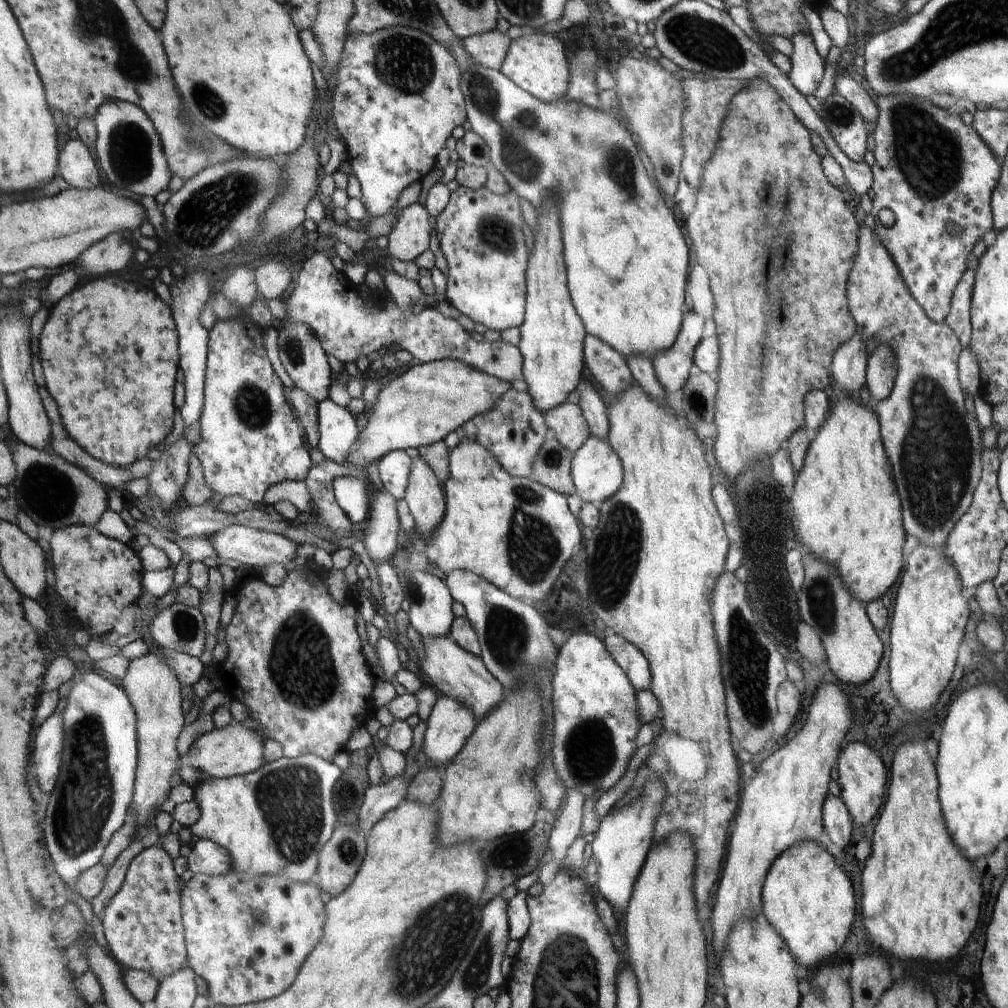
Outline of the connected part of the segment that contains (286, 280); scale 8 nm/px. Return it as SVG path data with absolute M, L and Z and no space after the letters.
M272 262L255 268L254 280L256 282L257 294L270 300L278 298L290 284L290 272L284 266L276 266Z

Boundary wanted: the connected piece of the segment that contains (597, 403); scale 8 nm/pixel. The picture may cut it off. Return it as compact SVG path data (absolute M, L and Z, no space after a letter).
M588 381L580 382L580 404L587 422L590 424L591 436L608 440L608 412L600 398L600 394L594 390L594 386Z

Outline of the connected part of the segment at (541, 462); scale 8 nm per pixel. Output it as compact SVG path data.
M556 437L545 438L532 462L531 476L534 481L560 491L560 494L572 495L577 492L571 472L573 460L574 454Z

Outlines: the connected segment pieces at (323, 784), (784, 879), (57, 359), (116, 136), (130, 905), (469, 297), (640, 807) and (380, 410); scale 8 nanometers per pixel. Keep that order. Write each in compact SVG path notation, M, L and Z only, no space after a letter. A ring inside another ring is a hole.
M315 754L282 757L251 773L230 778L208 778L194 788L195 799L202 808L200 820L192 828L195 836L209 838L228 848L234 856L235 872L244 878L263 877L264 874L286 876L295 882L308 882L318 864L322 846L334 836L336 812L332 804L332 790L340 778L340 768Z
M800 842L783 853L772 866L764 880L764 918L775 927L778 934L788 942L788 948L794 952L794 958L811 975L816 971L820 960L840 950L844 944L850 926L854 922L854 892L848 876L834 864L834 857L820 842Z
M108 276L88 282L88 284L77 288L72 294L69 294L60 300L58 305L52 310L41 336L40 360L45 369L47 388L58 401L60 412L62 412L63 422L65 424L65 434L78 441L78 444L85 448L87 452L93 454L96 458L117 467L132 466L139 460L149 458L151 450L158 450L157 446L166 442L166 439L174 426L176 426L176 382L178 382L178 372L183 368L183 355L181 352L181 336L179 324L175 319L175 311L166 304L158 292L148 283L142 286L140 282L129 282L120 278L120 276Z
M130 101L108 102L95 122L98 130L95 148L110 183L139 197L155 197L170 188L174 174L167 150L159 128L144 107Z
M162 844L144 850L134 859L122 890L102 919L108 947L123 966L144 970L156 976L160 984L190 966L180 878L174 859Z
M462 186L449 196L448 206L434 221L434 244L442 250L449 272L446 284L446 300L474 322L484 324L496 332L516 327L524 320L524 296L527 286L524 270L528 264L528 250L522 236L522 214L516 191L494 194L485 186L472 190Z
M648 782L644 786L644 794L640 800L622 806L620 810L611 809L602 817L598 830L595 832L594 841L591 843L593 848L592 856L598 862L598 882L596 886L602 894L603 899L614 908L627 910L634 884L638 880L638 874L646 862L646 857L652 844L652 828L654 820L660 816L660 804L664 796L664 786L660 782Z
M457 359L416 364L382 386L347 462L361 471L372 460L378 460L393 450L418 449L444 441L446 435L459 426L466 425L479 414L494 410L500 398L510 389L511 382L476 370Z

